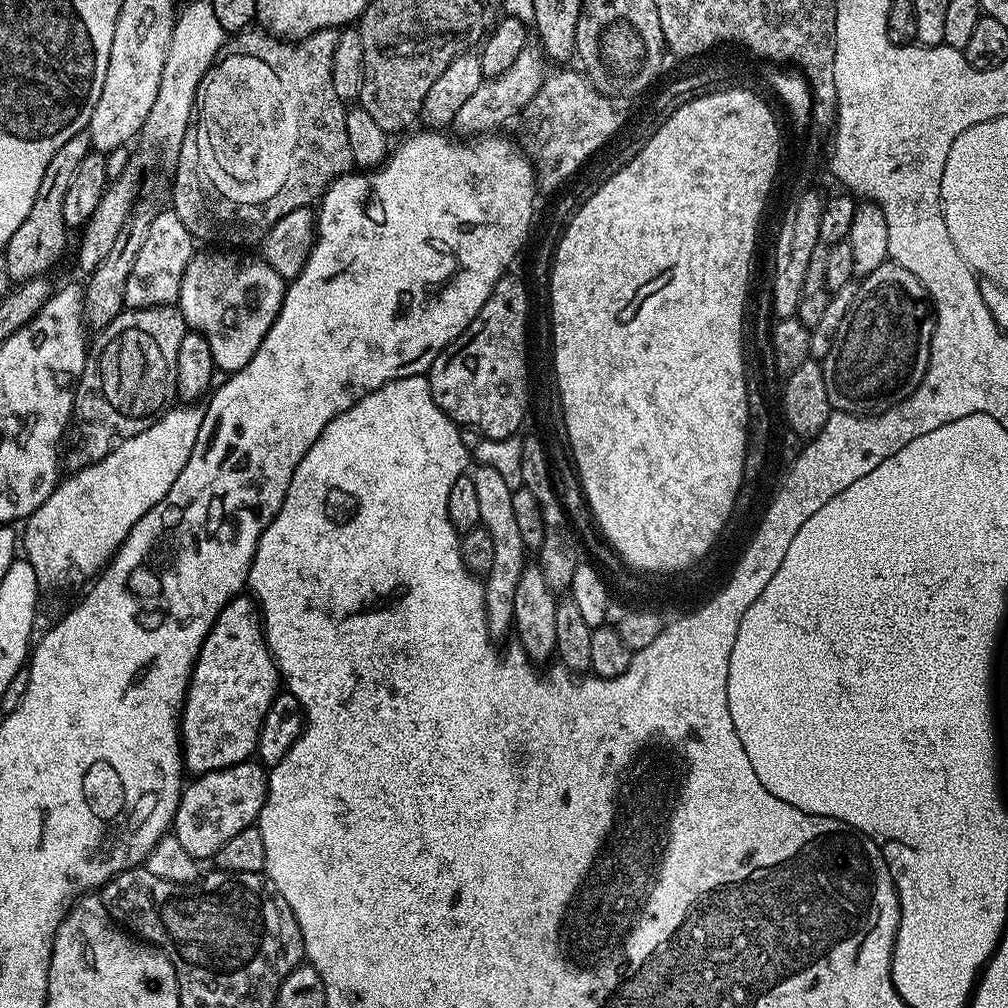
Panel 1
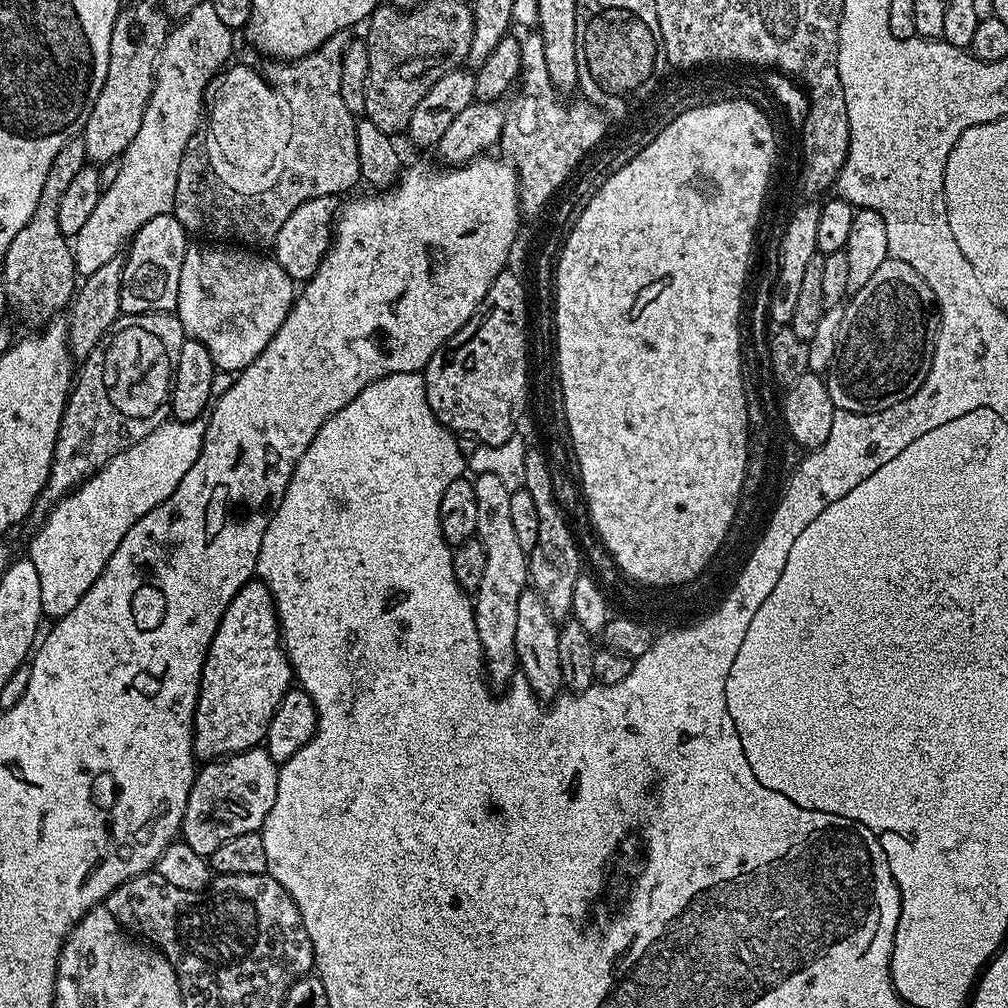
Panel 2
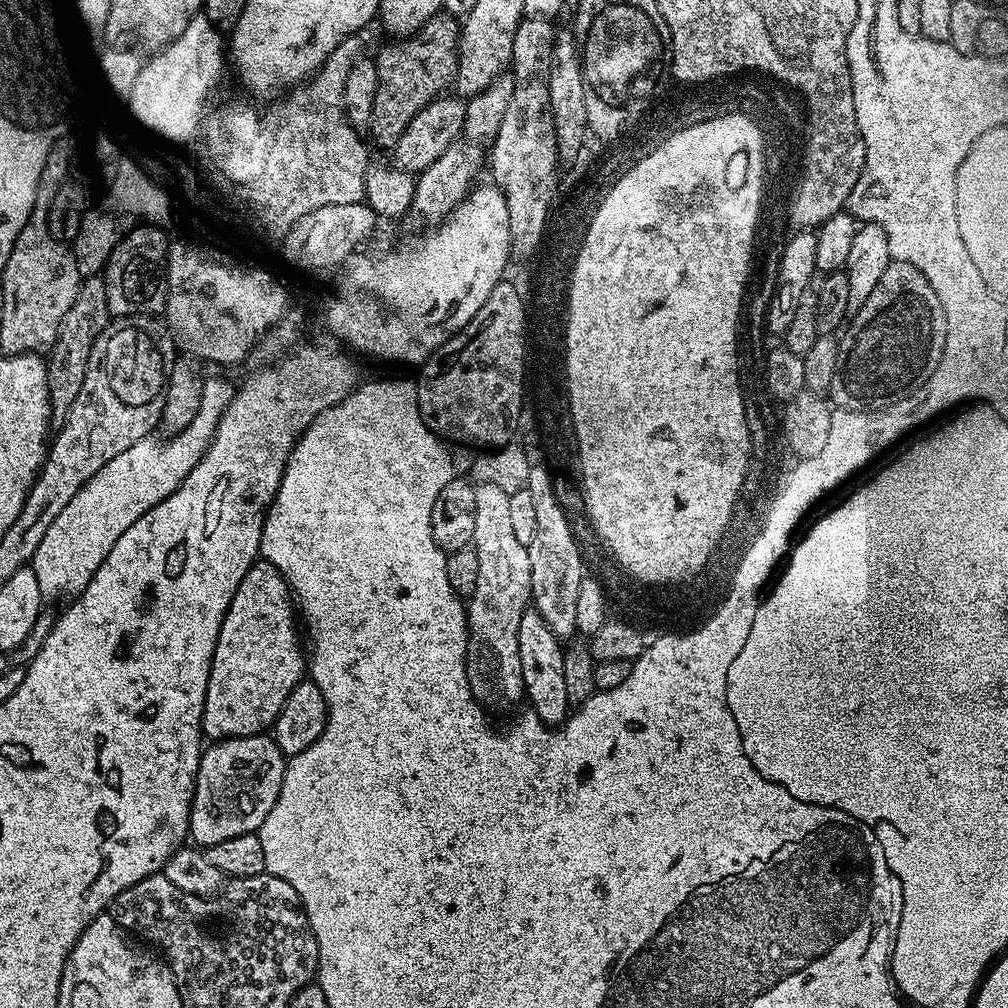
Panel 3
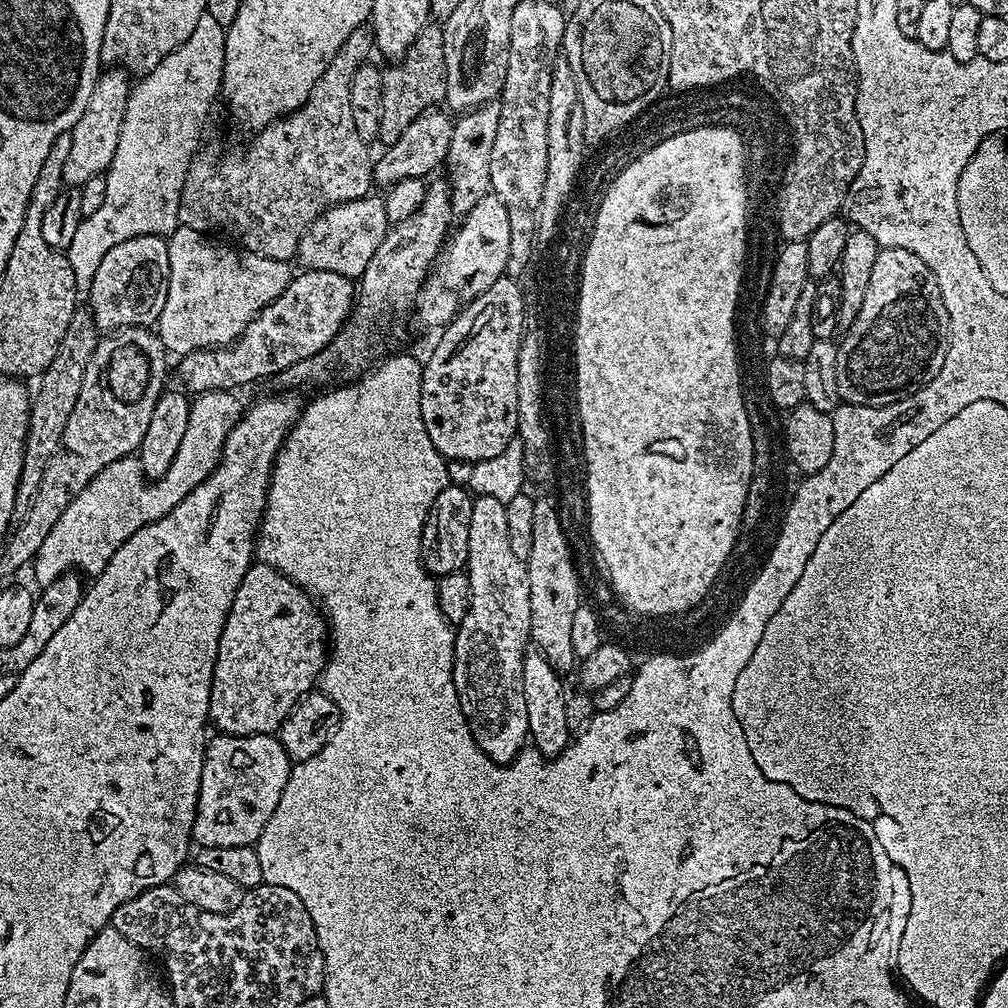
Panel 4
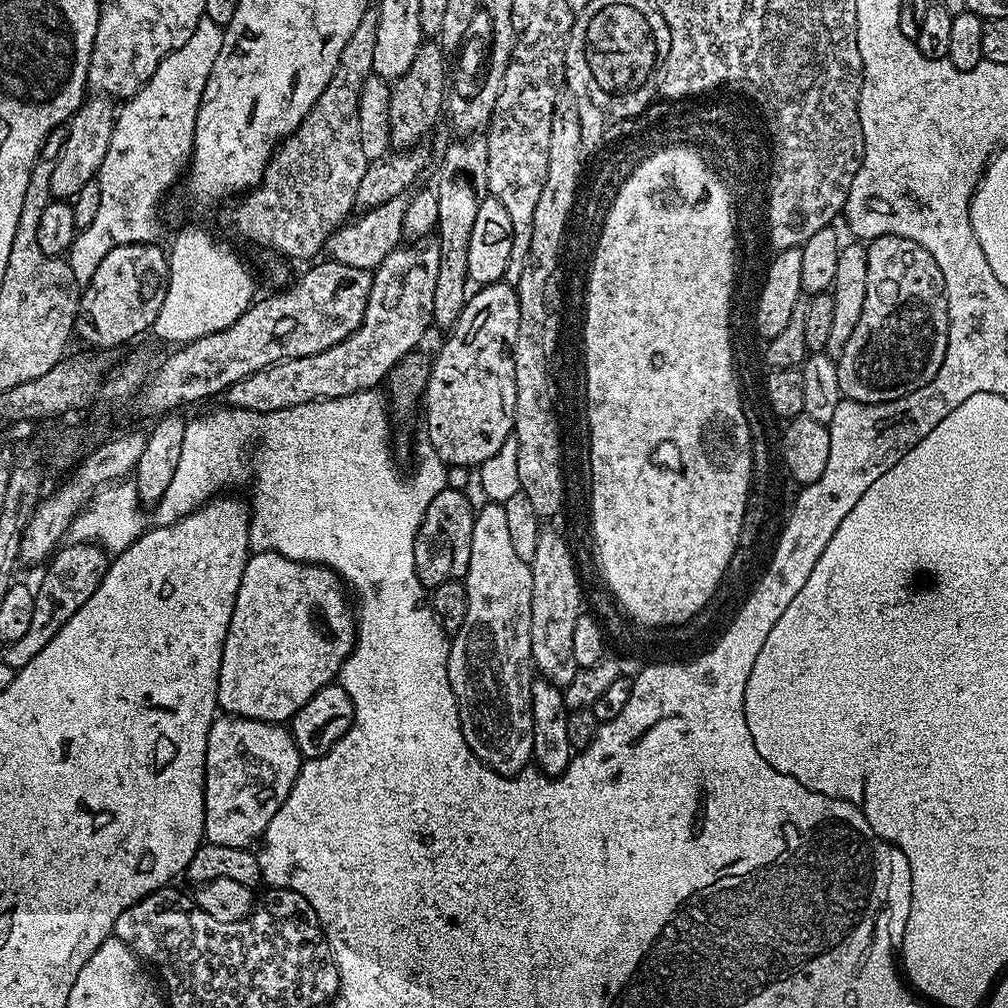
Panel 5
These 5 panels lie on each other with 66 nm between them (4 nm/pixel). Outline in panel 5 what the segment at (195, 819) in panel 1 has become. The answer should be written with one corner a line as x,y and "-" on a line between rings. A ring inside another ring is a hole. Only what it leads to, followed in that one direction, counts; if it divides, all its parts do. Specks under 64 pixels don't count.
217,715
206,742
205,841
235,848
255,845
263,837
270,818
286,802
301,763
300,751
287,727
241,716

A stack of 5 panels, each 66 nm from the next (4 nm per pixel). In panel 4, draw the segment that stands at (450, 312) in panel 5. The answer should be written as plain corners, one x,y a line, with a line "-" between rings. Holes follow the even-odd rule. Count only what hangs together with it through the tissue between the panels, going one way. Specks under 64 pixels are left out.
499,99
487,100
469,112
457,115
450,134
447,167
452,167
450,191
453,217
463,218
478,206
484,196
492,192
490,182
490,153
494,150
494,137
498,135
498,118
502,118

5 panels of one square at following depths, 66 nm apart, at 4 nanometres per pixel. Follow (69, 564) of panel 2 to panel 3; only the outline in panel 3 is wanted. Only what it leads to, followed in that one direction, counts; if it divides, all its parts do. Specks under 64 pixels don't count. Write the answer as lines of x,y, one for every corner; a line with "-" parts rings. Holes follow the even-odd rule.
218,374
211,380
205,379
204,390
201,394
198,414
190,421
190,426
186,427
182,433
171,437
167,441
165,448
159,448
155,444
155,439
149,438
140,440
130,450
122,450
118,458
110,458
74,498
70,498
70,503
66,505
66,510
54,518
54,523
50,525
50,530
46,530
42,543
38,550
34,550
30,567
34,570
34,578
38,578
38,590
40,591
41,601
56,600
59,596
75,598
86,590
86,586
94,579
98,566
106,562
106,558
111,556
114,550
114,542
122,538
142,518
151,508
160,507
160,503
174,494
178,486
183,484
185,478
192,474
192,471
199,465
200,459
208,453
208,445
212,443
216,427
220,421
220,416
226,410
224,407
224,379
223,375

